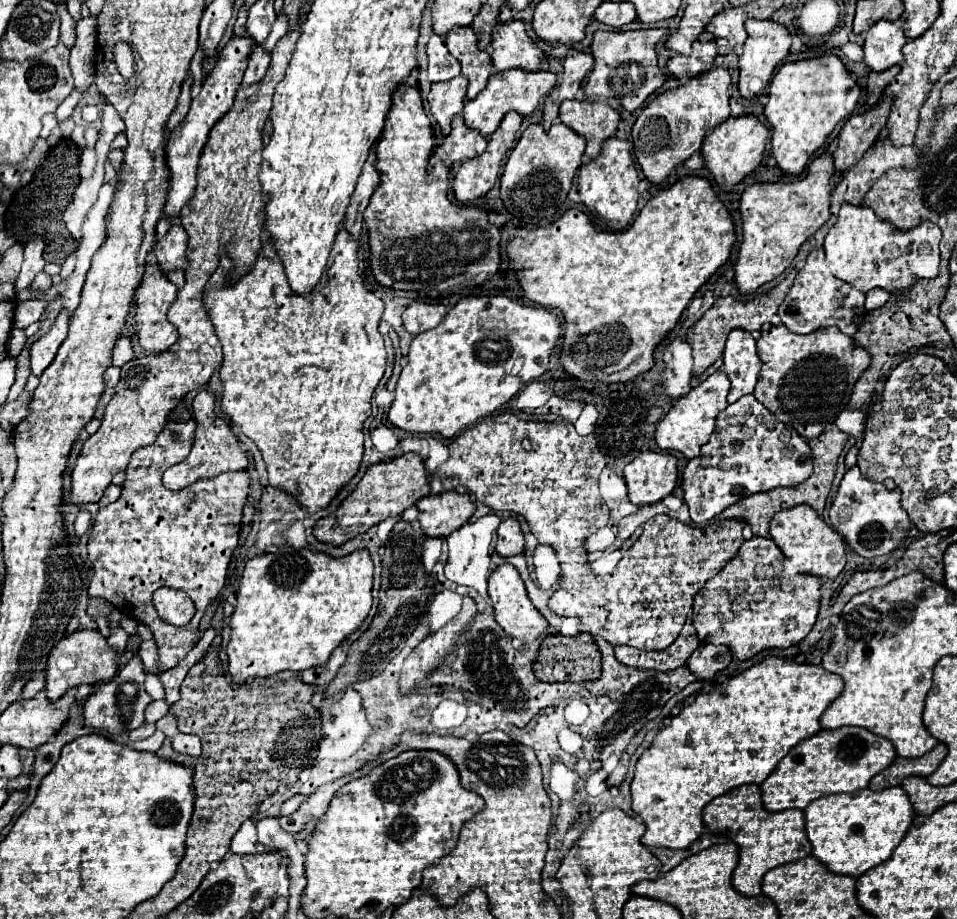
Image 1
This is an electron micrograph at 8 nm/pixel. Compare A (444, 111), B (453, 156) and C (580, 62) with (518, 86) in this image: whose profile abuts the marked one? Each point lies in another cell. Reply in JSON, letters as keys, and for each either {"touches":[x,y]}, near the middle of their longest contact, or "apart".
{"A":{"touches":[463,106]},"B":{"touches":[471,127]},"C":{"touches":[552,90]}}

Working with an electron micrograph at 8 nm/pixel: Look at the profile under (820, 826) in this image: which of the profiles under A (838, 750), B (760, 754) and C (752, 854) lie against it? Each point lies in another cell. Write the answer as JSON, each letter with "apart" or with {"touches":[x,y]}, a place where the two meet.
{"A":{"touches":[832,794]},"B":"apart","C":{"touches":[805,832]}}

